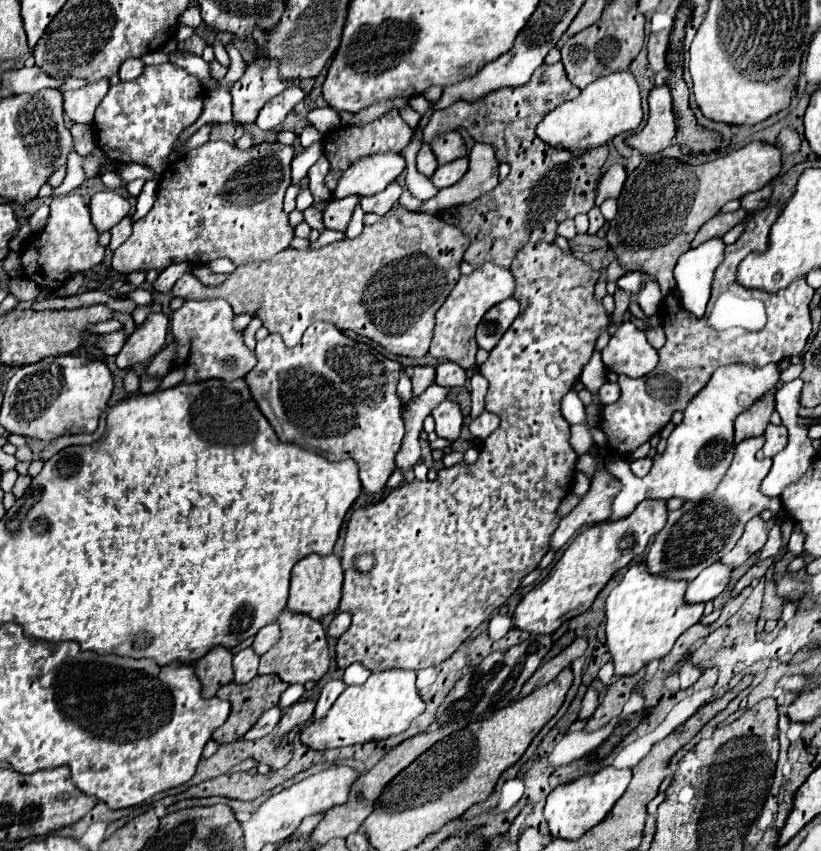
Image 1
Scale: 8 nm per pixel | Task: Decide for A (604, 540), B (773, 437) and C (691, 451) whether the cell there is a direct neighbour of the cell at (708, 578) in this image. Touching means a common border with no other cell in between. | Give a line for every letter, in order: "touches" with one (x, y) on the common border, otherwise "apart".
A: apart
B: apart
C: apart

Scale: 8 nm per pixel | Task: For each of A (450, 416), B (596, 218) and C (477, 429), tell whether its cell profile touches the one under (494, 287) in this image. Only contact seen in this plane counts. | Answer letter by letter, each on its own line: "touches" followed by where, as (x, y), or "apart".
A: apart
B: apart
C: apart

